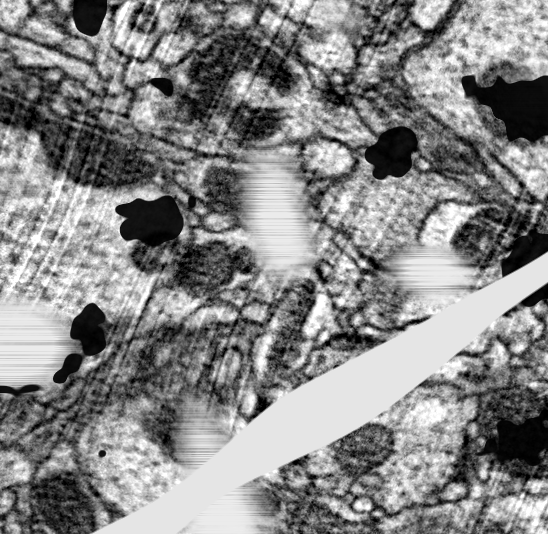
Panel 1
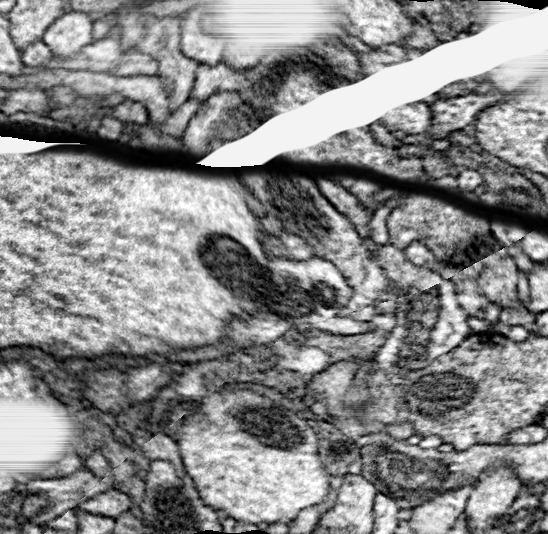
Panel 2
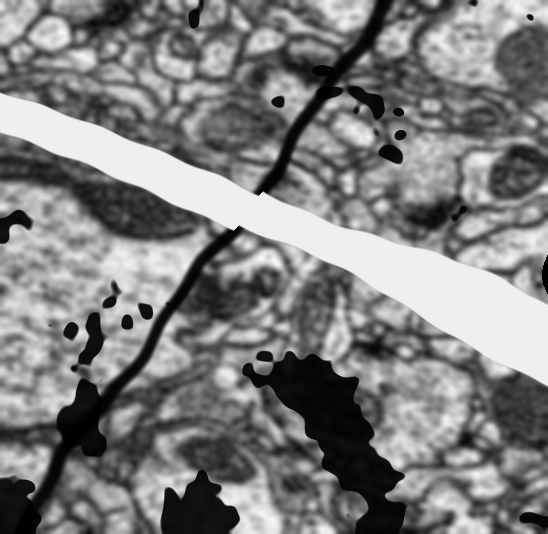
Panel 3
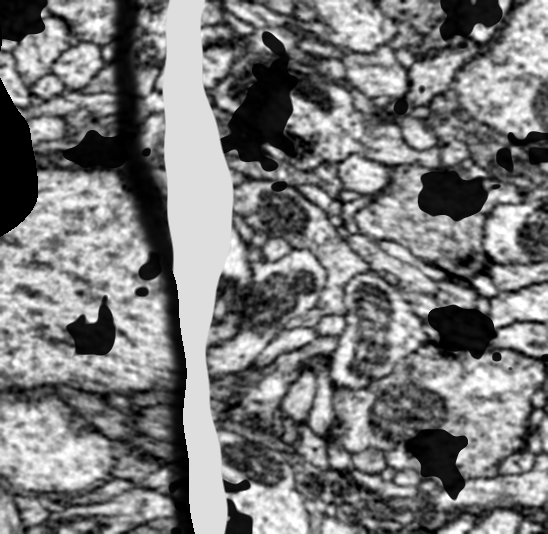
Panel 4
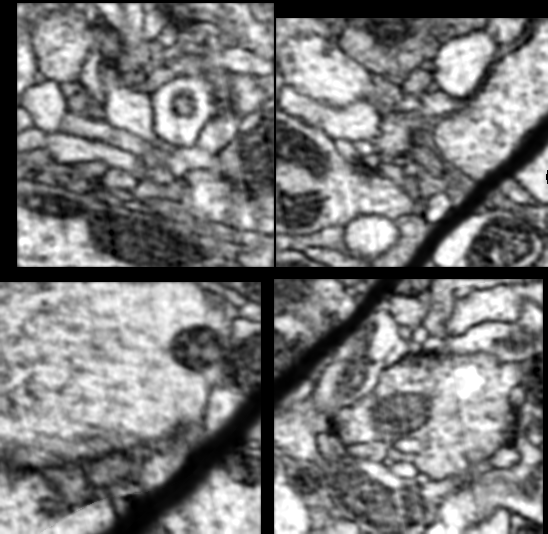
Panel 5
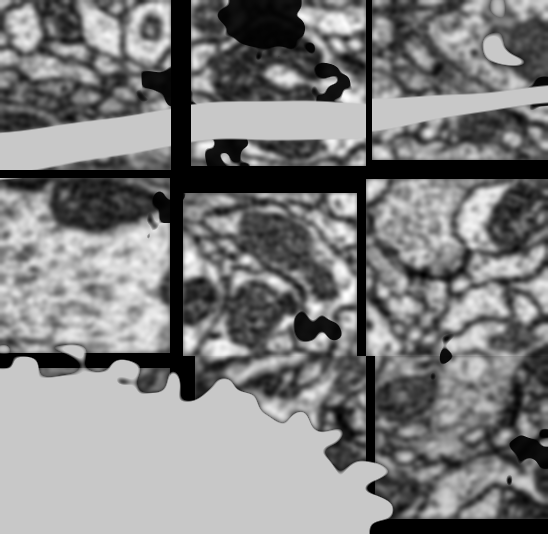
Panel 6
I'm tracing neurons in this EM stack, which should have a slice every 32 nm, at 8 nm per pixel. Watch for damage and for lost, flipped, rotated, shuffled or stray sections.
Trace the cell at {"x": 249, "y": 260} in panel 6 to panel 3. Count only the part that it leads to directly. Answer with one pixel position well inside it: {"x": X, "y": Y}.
{"x": 246, "y": 242}

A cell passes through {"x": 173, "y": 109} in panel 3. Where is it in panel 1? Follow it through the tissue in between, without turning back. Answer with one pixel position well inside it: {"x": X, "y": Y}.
{"x": 98, "y": 102}

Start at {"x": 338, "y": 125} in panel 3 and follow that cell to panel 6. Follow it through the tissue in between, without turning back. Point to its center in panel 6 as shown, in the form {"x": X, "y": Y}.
{"x": 351, "y": 199}

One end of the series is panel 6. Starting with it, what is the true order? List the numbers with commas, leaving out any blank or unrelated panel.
6, 5, 1, 4, 2, 3

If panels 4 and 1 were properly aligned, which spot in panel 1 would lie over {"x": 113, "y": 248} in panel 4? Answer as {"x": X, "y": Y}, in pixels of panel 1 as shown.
{"x": 42, "y": 214}

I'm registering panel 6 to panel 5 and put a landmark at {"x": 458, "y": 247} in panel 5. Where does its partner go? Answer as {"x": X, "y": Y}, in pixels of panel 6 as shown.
{"x": 480, "y": 218}

